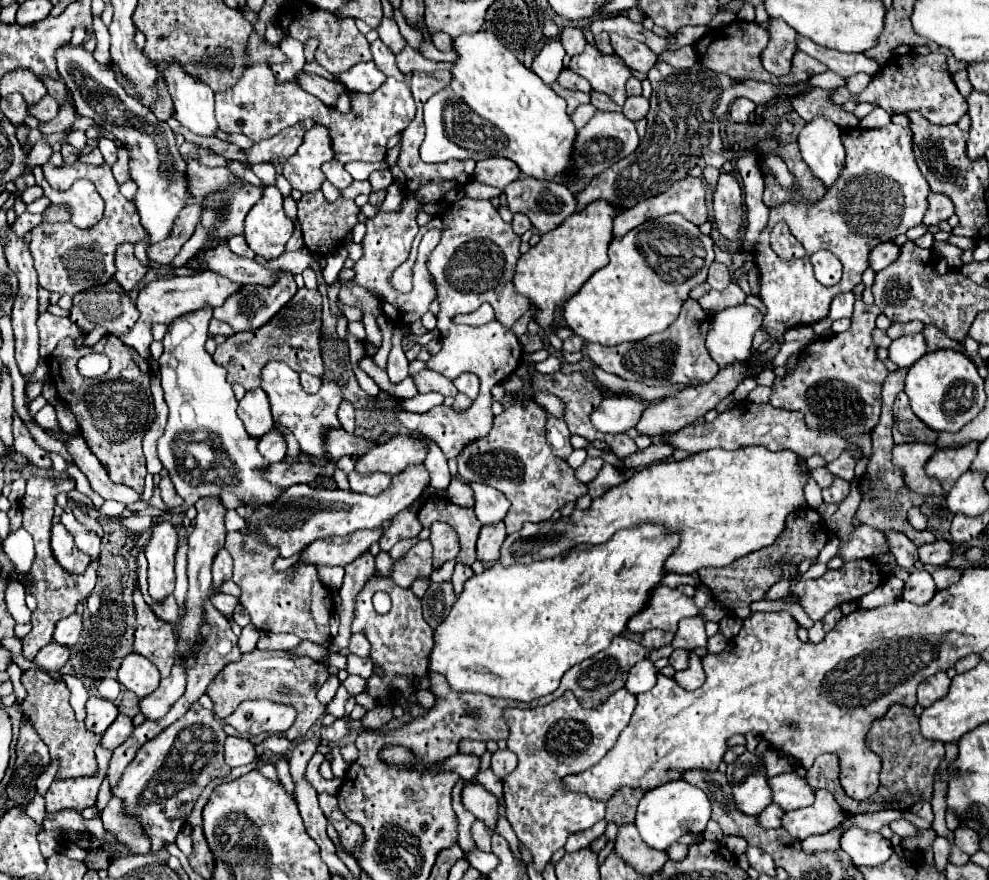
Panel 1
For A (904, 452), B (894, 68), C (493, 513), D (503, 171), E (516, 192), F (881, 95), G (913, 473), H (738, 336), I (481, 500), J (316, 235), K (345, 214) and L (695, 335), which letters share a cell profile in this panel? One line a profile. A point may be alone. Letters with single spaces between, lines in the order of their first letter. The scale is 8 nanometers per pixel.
A G
B F
C I
D
E
H
J K
L

